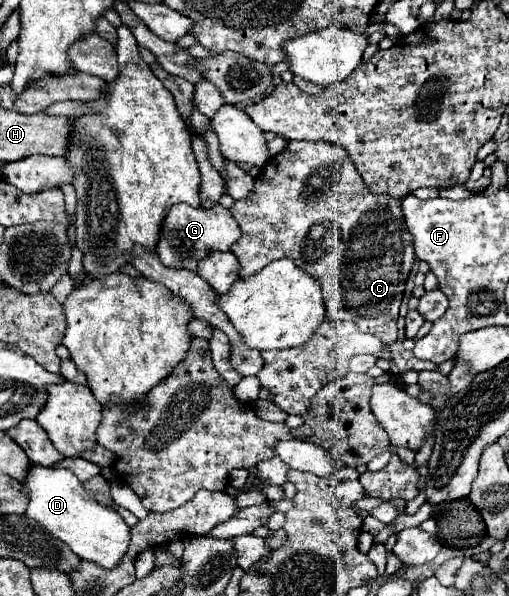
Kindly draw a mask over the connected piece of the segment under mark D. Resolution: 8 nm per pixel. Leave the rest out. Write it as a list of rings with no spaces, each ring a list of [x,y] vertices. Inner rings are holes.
[[[30,462],[20,484],[22,494],[28,498],[28,518],[36,520],[54,538],[66,542],[82,560],[92,560],[104,568],[112,568],[116,562],[120,562],[120,558],[128,550],[130,526],[116,510],[98,504],[70,470],[44,468],[36,462]]]

